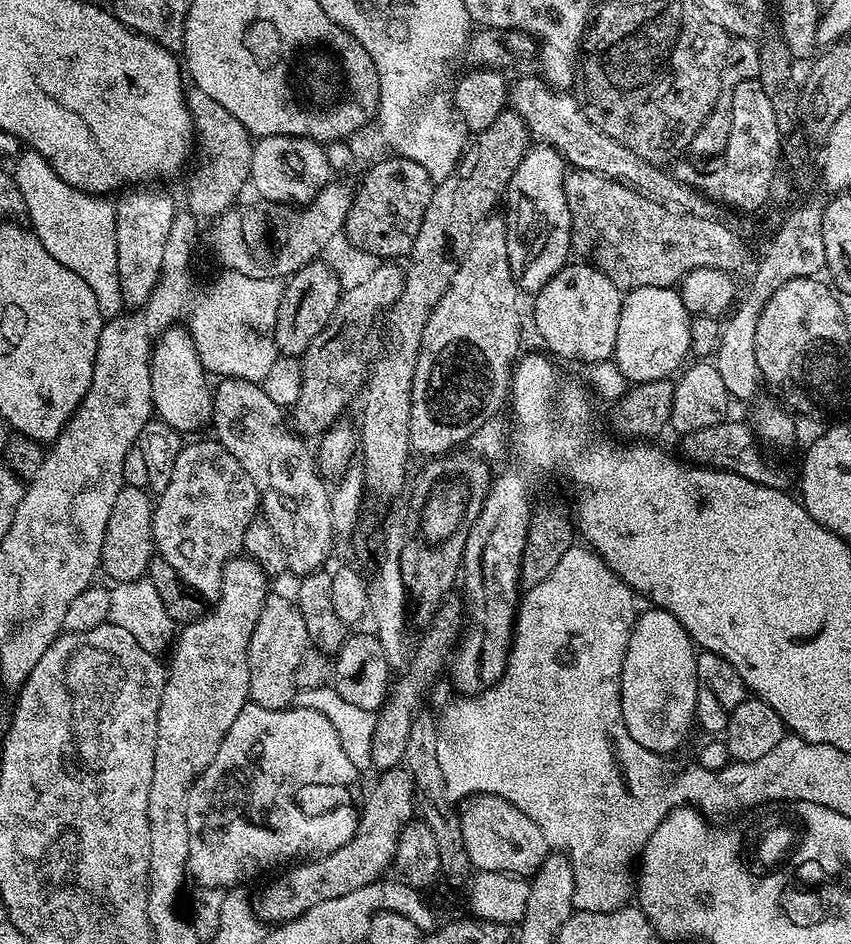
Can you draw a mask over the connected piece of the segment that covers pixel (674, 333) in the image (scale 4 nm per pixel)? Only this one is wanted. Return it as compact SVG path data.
M675 287L634 288L623 297L623 302L614 353L618 370L633 385L671 377L690 356L690 313L679 291Z

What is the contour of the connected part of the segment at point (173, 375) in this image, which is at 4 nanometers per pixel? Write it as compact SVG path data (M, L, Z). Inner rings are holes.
M173 326L159 333L152 350L152 407L155 415L181 434L212 424L213 389L187 327Z

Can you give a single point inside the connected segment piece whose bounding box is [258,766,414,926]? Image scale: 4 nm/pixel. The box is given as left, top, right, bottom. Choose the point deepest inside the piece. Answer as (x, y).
(389, 805)

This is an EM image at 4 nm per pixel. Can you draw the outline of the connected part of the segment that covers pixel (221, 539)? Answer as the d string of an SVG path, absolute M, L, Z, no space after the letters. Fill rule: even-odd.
M215 438L185 443L174 462L170 486L159 493L152 509L155 551L205 601L214 602L222 590L226 562L243 549L243 534L260 508L260 491L238 458Z

